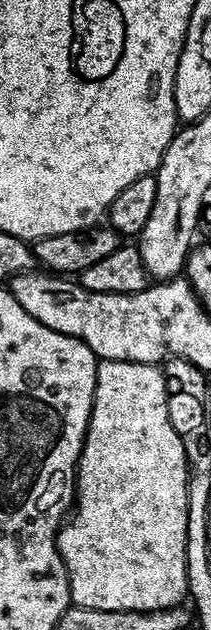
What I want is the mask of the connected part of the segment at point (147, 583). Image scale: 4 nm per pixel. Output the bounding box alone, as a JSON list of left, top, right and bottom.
[59,360,188,612]

